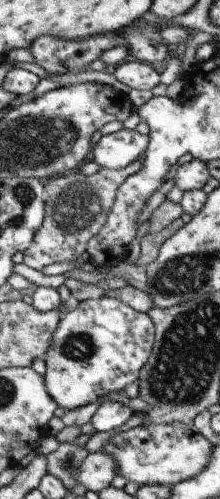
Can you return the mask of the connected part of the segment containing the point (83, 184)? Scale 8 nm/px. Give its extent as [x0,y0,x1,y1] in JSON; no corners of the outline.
[23,160,143,270]

